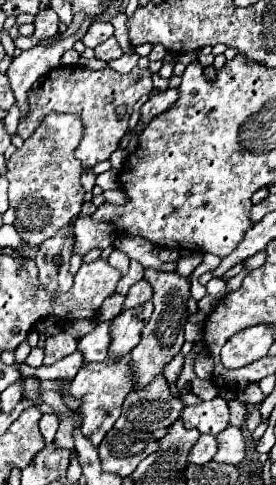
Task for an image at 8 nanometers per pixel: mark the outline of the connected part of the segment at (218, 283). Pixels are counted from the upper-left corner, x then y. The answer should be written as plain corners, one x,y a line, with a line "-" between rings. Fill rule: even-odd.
213,277
206,285
207,293
215,297
227,294
227,281
223,278

